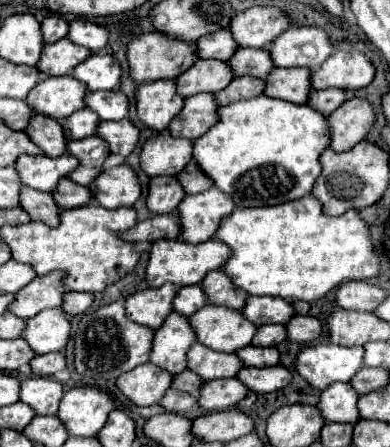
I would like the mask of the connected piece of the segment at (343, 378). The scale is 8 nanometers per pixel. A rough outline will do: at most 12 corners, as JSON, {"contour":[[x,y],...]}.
{"contour":[[303,346],[295,372],[325,390],[363,368],[363,346]]}

